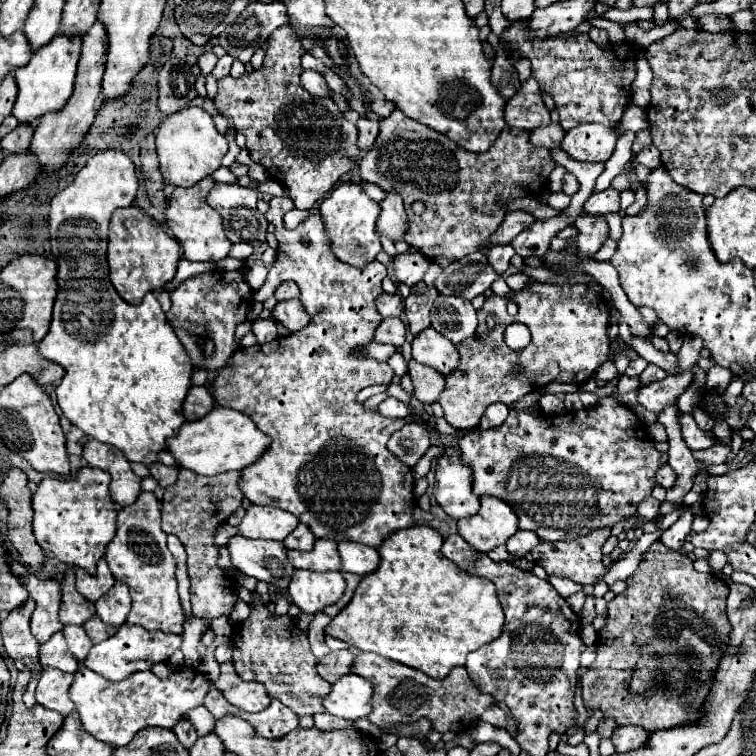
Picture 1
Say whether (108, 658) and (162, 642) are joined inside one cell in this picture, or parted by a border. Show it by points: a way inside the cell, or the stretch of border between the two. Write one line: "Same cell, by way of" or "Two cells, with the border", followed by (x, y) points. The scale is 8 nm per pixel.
Same cell, by way of (135, 651)

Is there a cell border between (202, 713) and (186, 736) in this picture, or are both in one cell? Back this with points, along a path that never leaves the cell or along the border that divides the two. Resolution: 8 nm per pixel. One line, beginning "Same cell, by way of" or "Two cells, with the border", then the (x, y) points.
Two cells, with the border (185, 718), (188, 718), (188, 721), (190, 721), (190, 723), (192, 723), (192, 725), (196, 728), (196, 731), (198, 732), (199, 736)

